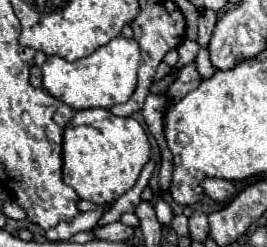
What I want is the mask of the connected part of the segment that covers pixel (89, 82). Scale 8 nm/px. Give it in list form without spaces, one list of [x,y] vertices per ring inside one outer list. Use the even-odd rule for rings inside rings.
[[[115,37],[107,45],[99,47],[93,55],[77,61],[67,61],[63,57],[49,55],[41,67],[43,89],[77,111],[91,109],[91,107],[111,109],[117,103],[125,103],[133,95],[137,87],[139,63],[141,63],[141,53],[135,39]]]

